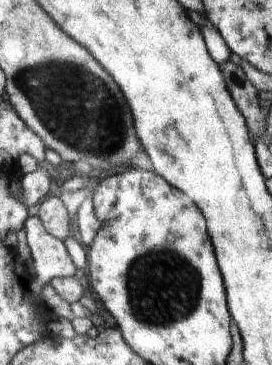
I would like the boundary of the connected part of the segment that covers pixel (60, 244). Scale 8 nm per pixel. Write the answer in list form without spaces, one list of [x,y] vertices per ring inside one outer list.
[[[29,217],[24,228],[35,268],[30,292],[35,296],[38,306],[43,287],[55,277],[75,277],[77,266],[62,239],[49,234],[39,217]]]

